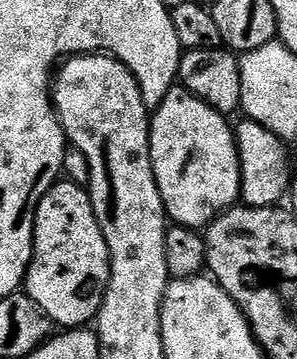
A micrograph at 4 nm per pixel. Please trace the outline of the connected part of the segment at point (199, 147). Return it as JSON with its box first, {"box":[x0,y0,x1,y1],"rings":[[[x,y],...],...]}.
{"box":[149,86,242,229],"rings":[[[174,86],[165,92],[163,102],[152,113],[151,127],[149,129],[149,153],[151,154],[151,162],[153,163],[153,173],[157,179],[159,186],[159,194],[163,198],[163,206],[165,207],[165,215],[173,224],[182,224],[185,228],[204,229],[213,223],[223,212],[228,212],[242,199],[241,195],[241,156],[237,152],[237,138],[234,129],[229,128],[229,124],[224,115],[216,112],[207,102],[203,102],[200,98],[189,92],[184,86]]]}

